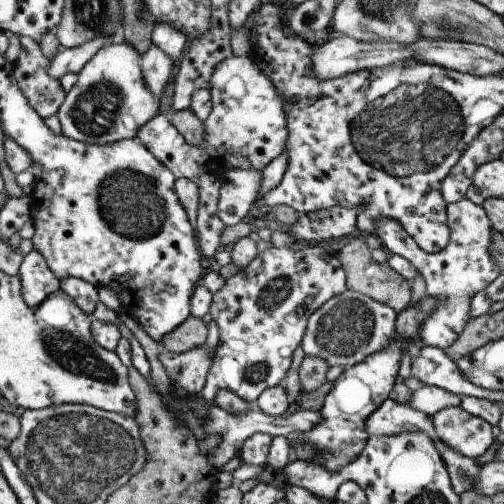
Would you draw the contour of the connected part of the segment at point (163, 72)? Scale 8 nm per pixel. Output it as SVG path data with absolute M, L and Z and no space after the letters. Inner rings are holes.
M154 44L141 55L141 69L145 85L158 98L160 98L164 85L172 74L172 64L174 62L169 54Z

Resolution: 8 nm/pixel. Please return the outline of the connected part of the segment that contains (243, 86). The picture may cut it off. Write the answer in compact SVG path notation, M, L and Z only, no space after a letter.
M251 56L223 58L209 82L212 108L203 122L204 136L199 147L191 145L163 115L149 120L136 136L177 178L198 180L204 173L218 176L230 169L260 171L285 152L287 110L277 88L254 64Z

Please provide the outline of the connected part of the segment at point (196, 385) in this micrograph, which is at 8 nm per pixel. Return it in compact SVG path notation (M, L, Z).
M205 344L180 354L170 351L159 354L172 386L176 389L180 387L192 394L199 393L204 388L214 357Z

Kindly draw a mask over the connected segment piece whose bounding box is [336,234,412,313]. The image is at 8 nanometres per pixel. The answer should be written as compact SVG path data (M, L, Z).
M360 234L348 242L336 257L342 263L347 276L347 288L358 293L364 293L374 300L391 306L397 313L402 312L411 302L411 284L403 276L390 268L386 262L373 262L371 248L368 247L364 237Z

